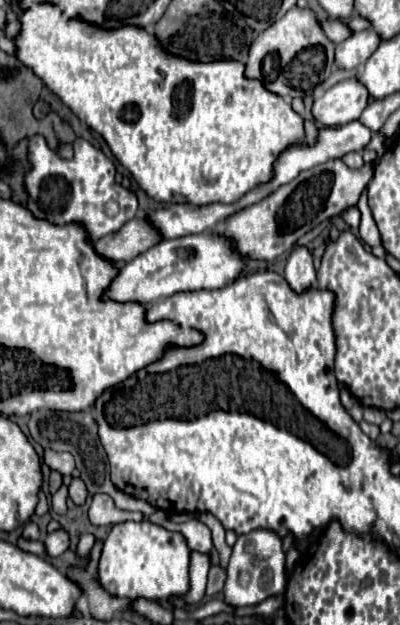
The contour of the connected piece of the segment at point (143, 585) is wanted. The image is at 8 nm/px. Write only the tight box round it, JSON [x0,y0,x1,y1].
[99,520,189,600]

